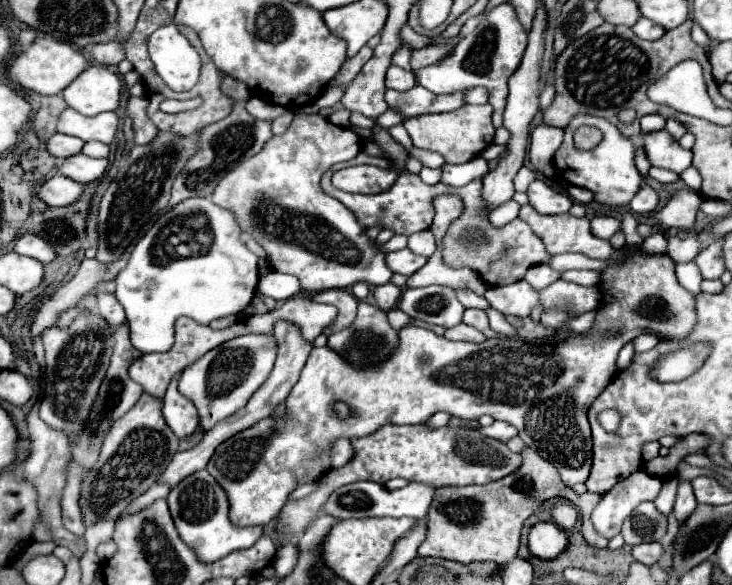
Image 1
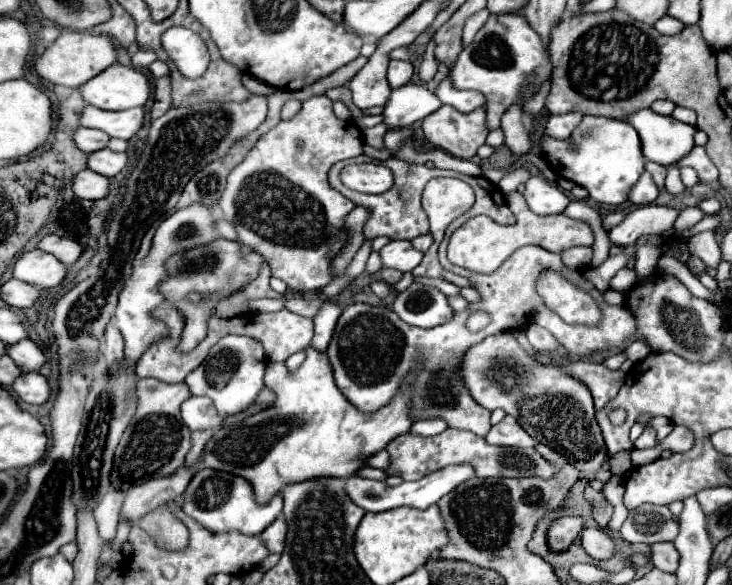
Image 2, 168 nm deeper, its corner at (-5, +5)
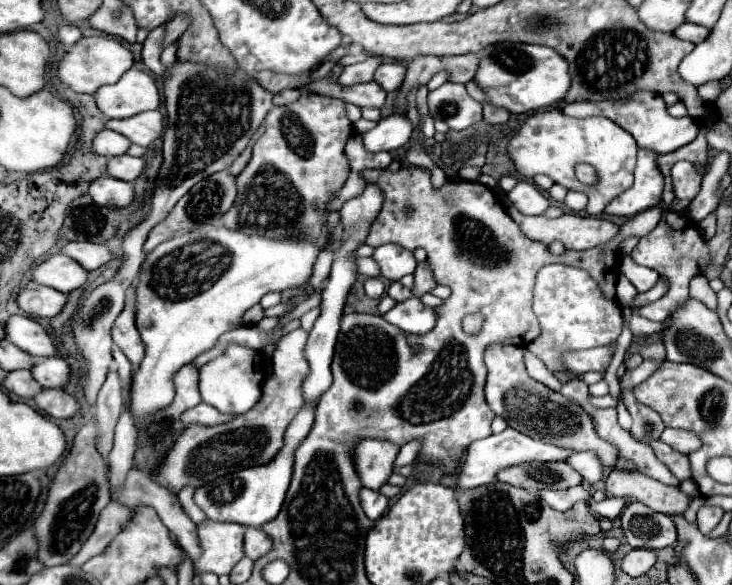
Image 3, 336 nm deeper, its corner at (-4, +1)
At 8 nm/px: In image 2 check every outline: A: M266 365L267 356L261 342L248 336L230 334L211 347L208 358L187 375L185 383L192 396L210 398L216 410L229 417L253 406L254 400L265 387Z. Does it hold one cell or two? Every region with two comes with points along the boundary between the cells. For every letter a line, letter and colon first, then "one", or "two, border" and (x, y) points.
A: one

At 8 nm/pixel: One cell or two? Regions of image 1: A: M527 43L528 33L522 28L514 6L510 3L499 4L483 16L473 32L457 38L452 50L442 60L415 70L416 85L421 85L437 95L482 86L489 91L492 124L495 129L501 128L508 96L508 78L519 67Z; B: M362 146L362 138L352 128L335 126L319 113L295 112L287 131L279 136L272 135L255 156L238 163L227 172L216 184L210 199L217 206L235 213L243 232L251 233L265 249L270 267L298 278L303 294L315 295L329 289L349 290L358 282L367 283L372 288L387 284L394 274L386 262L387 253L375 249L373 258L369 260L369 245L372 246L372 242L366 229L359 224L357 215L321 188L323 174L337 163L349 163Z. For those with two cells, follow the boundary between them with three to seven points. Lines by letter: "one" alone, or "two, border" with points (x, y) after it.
A: one
B: one

